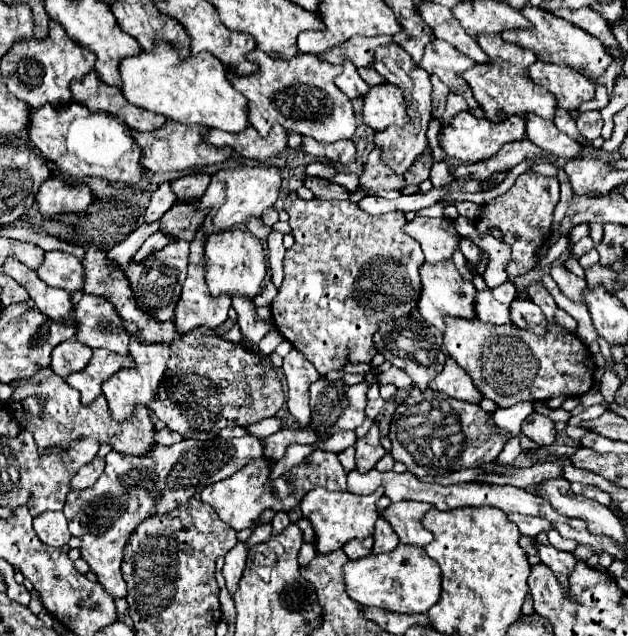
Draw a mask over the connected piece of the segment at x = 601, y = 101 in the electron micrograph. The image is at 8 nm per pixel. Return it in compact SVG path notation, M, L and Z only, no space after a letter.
M597 86L597 94L595 94L595 98L593 98L591 102L585 102L585 104L579 106L577 110L579 110L579 112L601 110L601 108L605 108L607 104L609 104L609 98L607 98L607 90L605 90L605 86Z

